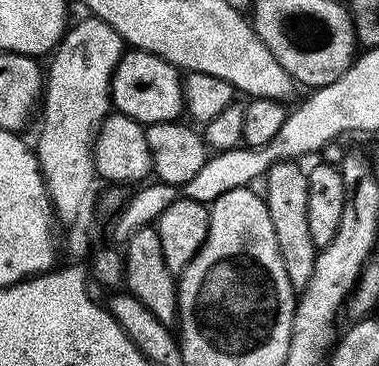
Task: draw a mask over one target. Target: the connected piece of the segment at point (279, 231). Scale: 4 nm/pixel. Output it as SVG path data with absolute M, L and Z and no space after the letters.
M276 160L264 178L263 196L273 222L274 237L277 239L278 252L281 253L285 273L295 290L303 290L312 276L317 248L309 234L308 221L308 177L298 162Z

